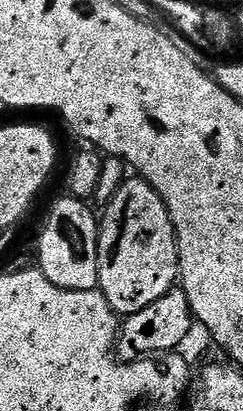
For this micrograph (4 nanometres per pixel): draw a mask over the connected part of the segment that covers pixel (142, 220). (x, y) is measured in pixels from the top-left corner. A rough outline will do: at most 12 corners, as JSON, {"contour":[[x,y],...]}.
{"contour":[[139,175],[103,213],[98,288],[125,318],[177,284],[166,203]]}

